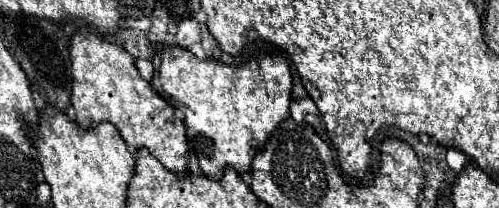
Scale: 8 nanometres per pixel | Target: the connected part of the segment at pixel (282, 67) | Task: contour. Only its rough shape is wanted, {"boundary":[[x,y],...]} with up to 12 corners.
{"boundary":[[155,54],[201,170],[249,172],[289,116],[281,54]]}

